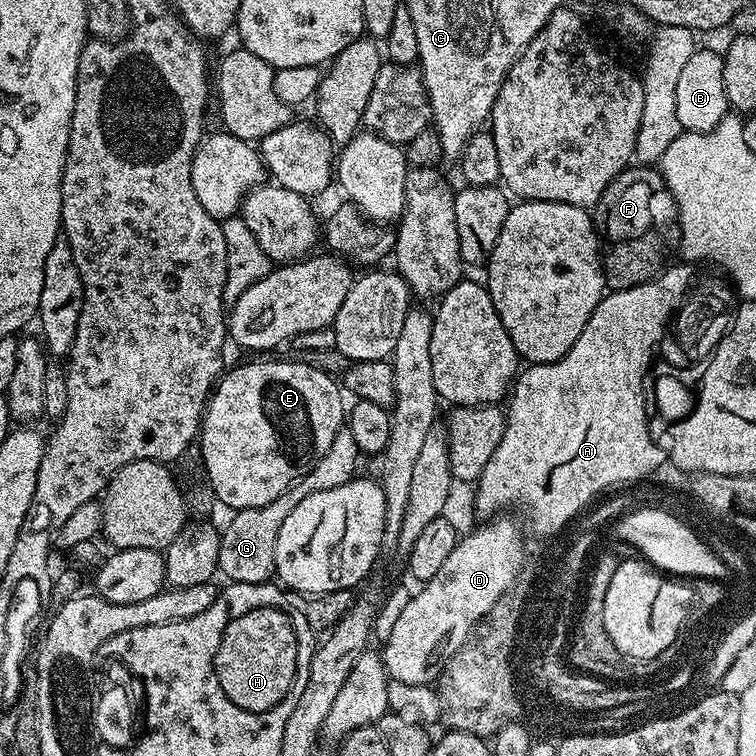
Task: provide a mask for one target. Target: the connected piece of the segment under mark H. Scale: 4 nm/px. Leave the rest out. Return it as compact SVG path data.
M258 607L231 620L215 652L215 674L230 702L250 713L268 712L286 696L297 670L300 641L284 611Z

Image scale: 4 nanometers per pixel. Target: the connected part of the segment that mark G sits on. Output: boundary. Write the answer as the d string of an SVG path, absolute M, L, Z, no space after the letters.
M348 427L340 429L334 438L330 450L314 462L314 466L306 475L300 477L292 487L281 496L274 498L274 502L266 502L266 506L241 508L231 513L232 521L220 532L220 549L218 550L218 572L225 581L237 584L250 582L251 584L267 584L276 575L276 559L274 546L278 546L278 530L282 530L282 521L294 511L294 506L302 502L302 498L310 498L318 490L334 490L334 486L346 486L346 482L357 479L356 467L362 461L362 453L358 446L354 446L354 438Z

